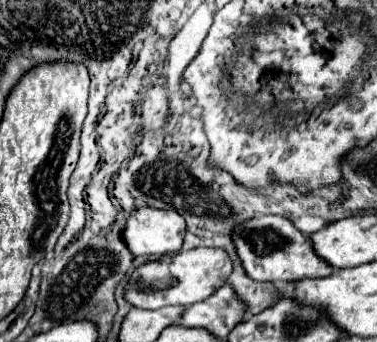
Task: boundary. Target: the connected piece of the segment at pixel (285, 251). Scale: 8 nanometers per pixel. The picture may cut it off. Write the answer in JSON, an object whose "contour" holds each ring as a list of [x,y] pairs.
{"contour":[[[259,215],[247,219],[235,225],[231,239],[243,263],[243,269],[251,279],[275,283],[297,281],[303,277],[327,277],[333,273],[333,267],[329,267],[323,259],[319,259],[313,253],[309,239],[303,233],[299,233],[289,219],[281,215]]]}

